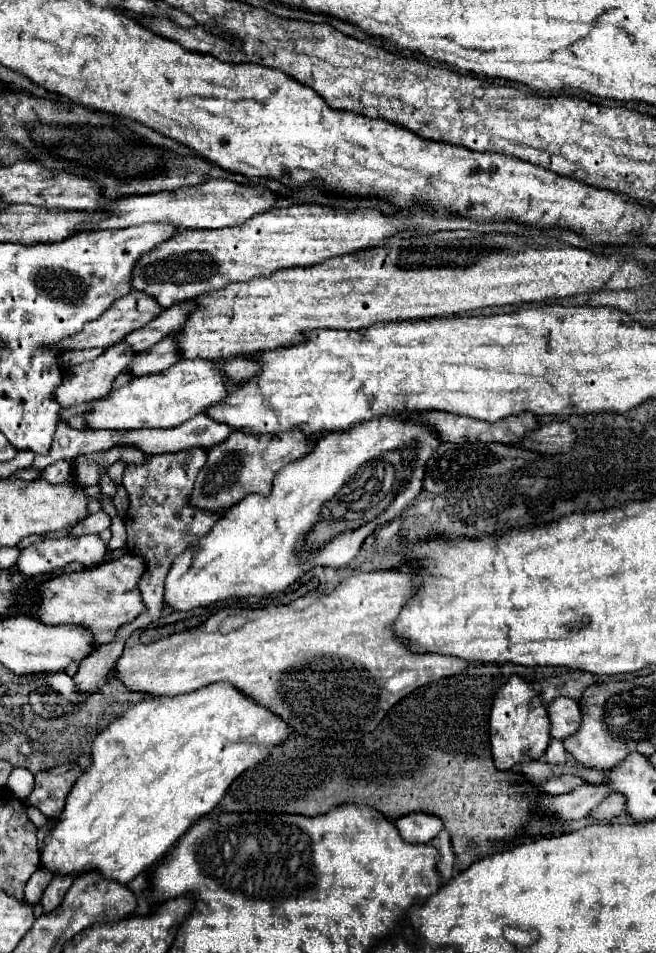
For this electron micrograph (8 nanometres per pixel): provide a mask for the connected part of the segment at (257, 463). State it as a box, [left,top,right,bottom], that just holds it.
[196,428,316,510]

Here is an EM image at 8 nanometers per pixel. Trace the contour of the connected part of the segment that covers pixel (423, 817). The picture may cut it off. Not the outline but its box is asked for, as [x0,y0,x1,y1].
[396,812,444,844]

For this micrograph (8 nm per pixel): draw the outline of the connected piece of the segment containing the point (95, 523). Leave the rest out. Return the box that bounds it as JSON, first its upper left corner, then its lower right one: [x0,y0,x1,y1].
[68,512,110,536]

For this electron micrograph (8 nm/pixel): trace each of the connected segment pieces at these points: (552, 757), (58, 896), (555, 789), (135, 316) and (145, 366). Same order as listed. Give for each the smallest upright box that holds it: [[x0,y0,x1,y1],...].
[[546,738,568,764],[40,874,74,912],[540,774,586,794],[64,290,162,350],[128,338,180,376]]

